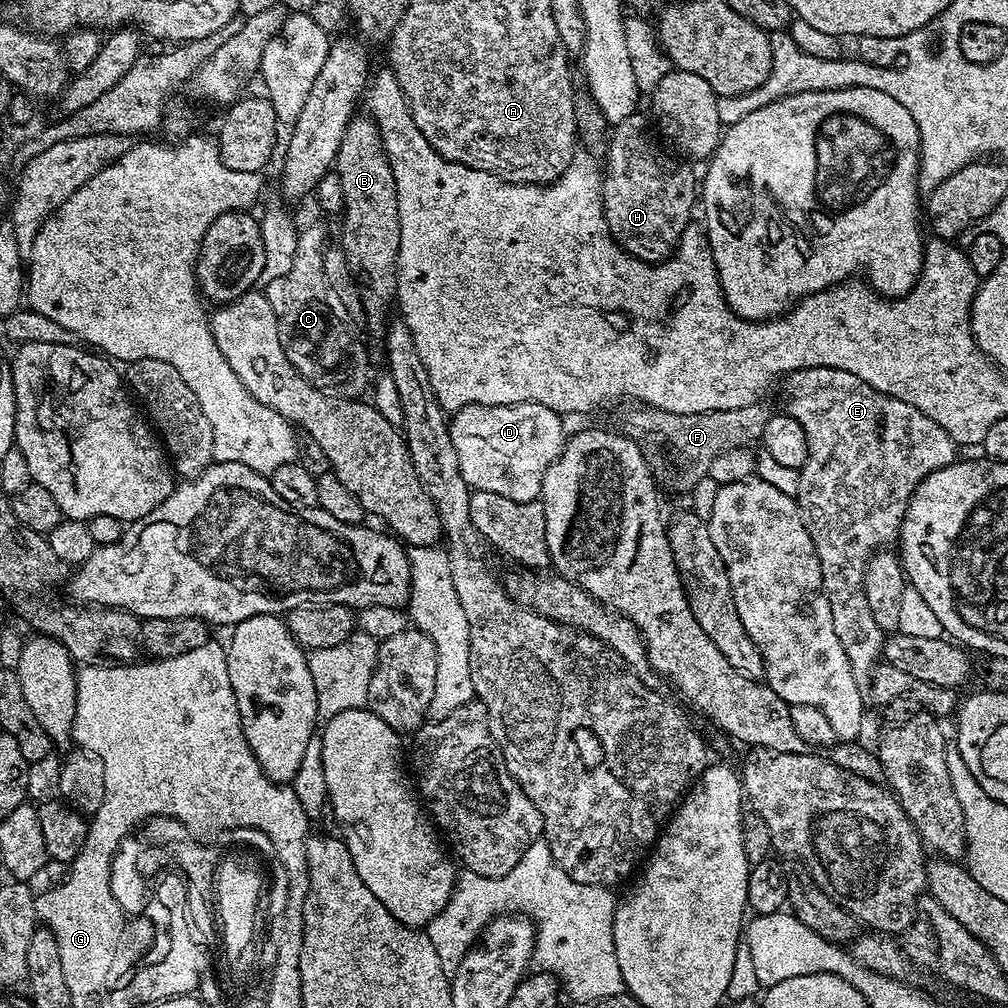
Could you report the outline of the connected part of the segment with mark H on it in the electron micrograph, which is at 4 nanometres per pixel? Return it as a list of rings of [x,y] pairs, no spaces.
[[[643,114],[626,118],[611,129],[606,140],[608,161],[602,164],[602,199],[604,217],[610,234],[624,251],[634,258],[645,260],[647,264],[658,264],[668,259],[676,251],[682,234],[693,223],[692,207],[698,204],[698,176],[692,173],[693,165],[679,155],[663,148],[656,141],[657,133],[648,125]]]

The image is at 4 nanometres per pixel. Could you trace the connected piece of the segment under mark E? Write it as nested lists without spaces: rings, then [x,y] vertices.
[[[803,368],[797,372],[787,373],[783,377],[782,383],[784,383],[784,396],[788,399],[786,412],[797,419],[798,425],[802,426],[808,447],[805,464],[798,470],[800,481],[794,499],[796,505],[800,507],[800,517],[814,542],[818,562],[822,566],[822,586],[826,598],[830,602],[830,618],[834,618],[834,634],[838,634],[838,642],[842,642],[842,650],[846,650],[846,658],[850,658],[850,666],[854,670],[854,674],[858,678],[868,678],[871,677],[876,665],[881,663],[886,633],[879,628],[878,622],[874,622],[874,614],[870,614],[870,605],[866,602],[866,590],[864,589],[864,568],[874,550],[884,550],[897,543],[900,526],[904,521],[904,514],[914,490],[926,477],[934,474],[934,470],[942,470],[946,466],[956,463],[958,445],[950,438],[950,434],[946,434],[946,430],[942,430],[942,426],[938,426],[938,422],[934,422],[934,418],[930,418],[926,414],[922,414],[922,410],[910,406],[910,402],[902,402],[898,398],[874,390],[874,386],[862,382],[862,378],[858,378],[858,374],[846,374],[846,370],[837,368]]]

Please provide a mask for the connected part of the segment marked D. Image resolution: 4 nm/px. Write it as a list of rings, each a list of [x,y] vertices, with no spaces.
[[[471,404],[451,417],[448,425],[450,442],[454,442],[454,454],[458,454],[458,470],[469,489],[490,494],[502,494],[502,498],[514,498],[514,502],[530,502],[540,499],[542,478],[549,466],[559,458],[566,443],[566,431],[561,413],[541,404],[503,404],[482,406]]]

